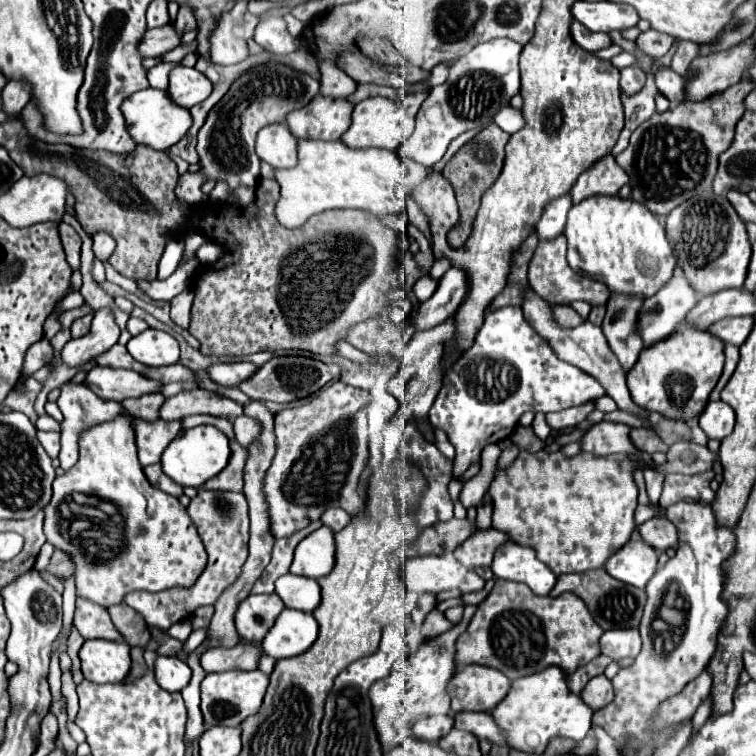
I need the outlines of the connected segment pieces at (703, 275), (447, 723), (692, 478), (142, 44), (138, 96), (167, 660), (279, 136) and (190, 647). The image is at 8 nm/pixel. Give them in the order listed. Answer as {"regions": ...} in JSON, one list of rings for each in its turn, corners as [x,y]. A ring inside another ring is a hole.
{"regions":[[[[703,193],[681,203],[667,217],[667,235],[675,245],[685,279],[695,291],[699,291],[701,297],[723,289],[743,287],[751,259],[751,245],[745,233],[745,223],[739,219],[727,197]]],[[[439,713],[439,715],[427,715],[419,719],[413,725],[413,733],[417,739],[427,741],[439,741],[447,731],[453,729],[453,715],[451,713]]],[[[713,471],[699,473],[699,475],[665,475],[663,495],[659,499],[661,507],[669,507],[671,503],[679,503],[683,499],[697,499],[705,503],[715,501],[715,491],[711,491],[709,483],[713,479]]],[[[171,25],[163,27],[163,29],[147,29],[143,39],[137,45],[139,55],[145,57],[159,57],[165,51],[177,47],[181,43],[181,37],[175,35],[175,31],[171,31]]],[[[153,87],[143,89],[143,91],[127,97],[123,101],[123,115],[127,119],[127,127],[129,127],[131,137],[135,139],[135,143],[149,145],[157,151],[167,151],[175,143],[179,143],[193,125],[193,117],[189,113],[189,109],[179,107],[177,103],[173,103],[167,91],[153,89]]],[[[157,657],[155,663],[157,683],[167,691],[181,691],[191,681],[191,669],[179,657]]],[[[279,123],[271,125],[257,135],[257,155],[273,169],[289,169],[297,165],[297,139],[289,127]]],[[[199,629],[199,631],[193,631],[193,633],[187,637],[187,641],[185,641],[185,645],[183,645],[187,655],[189,655],[189,653],[193,653],[193,651],[203,643],[205,633],[207,633],[207,629]]]]}

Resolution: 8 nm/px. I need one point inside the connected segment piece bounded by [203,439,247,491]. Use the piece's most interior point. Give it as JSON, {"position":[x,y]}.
{"position":[231,478]}

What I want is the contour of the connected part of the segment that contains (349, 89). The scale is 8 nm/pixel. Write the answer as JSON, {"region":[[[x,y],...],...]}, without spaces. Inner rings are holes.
{"region":[[[323,59],[319,63],[321,69],[321,89],[319,95],[325,97],[347,97],[355,91],[357,83],[347,77],[343,71],[339,71],[339,67],[335,63],[331,63],[329,59]]]}

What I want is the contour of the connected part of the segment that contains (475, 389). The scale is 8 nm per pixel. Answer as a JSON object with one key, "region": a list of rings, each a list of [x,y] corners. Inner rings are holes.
{"region":[[[499,307],[485,315],[473,347],[459,357],[443,377],[443,387],[429,411],[435,429],[443,429],[457,455],[453,479],[459,479],[491,441],[507,439],[525,411],[551,413],[583,405],[605,395],[605,387],[579,367],[557,357],[551,343],[543,339],[523,317],[521,307]]]}

